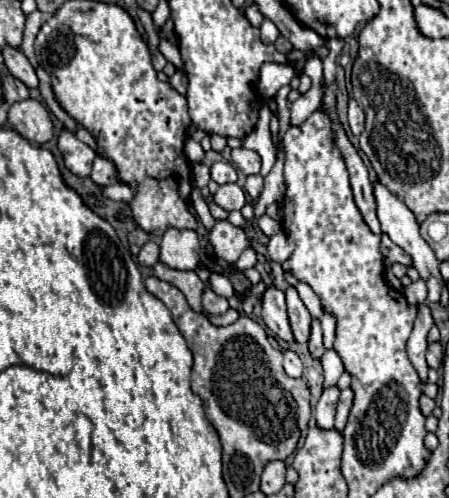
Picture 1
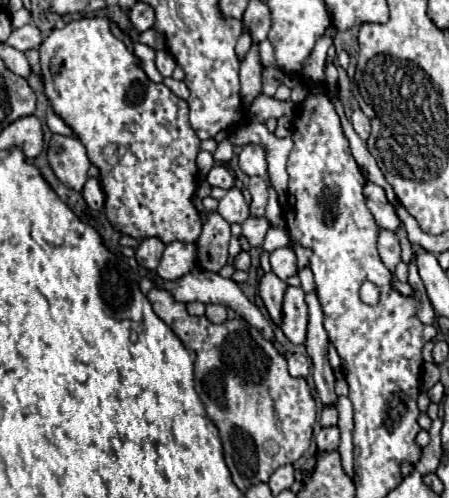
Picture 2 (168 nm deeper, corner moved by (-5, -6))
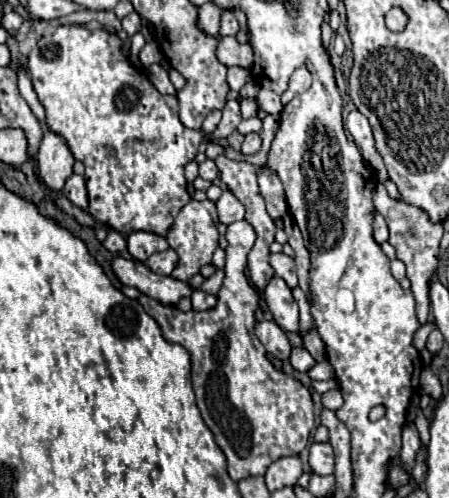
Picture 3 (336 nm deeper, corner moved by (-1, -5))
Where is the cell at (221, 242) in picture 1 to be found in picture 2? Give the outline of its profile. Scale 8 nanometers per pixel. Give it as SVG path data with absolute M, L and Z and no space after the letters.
M205 212L207 220L195 242L197 260L203 270L219 272L227 264L227 246L231 240L229 224L217 212Z

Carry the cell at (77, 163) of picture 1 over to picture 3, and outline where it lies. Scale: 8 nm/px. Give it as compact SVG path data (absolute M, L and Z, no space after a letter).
M43 127L37 165L39 165L39 175L43 177L47 187L53 191L61 191L65 187L65 181L73 175L73 163L75 159L65 139Z

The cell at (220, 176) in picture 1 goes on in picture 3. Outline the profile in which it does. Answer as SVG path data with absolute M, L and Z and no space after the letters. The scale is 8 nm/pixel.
M207 159L207 161L199 163L199 177L201 177L201 179L207 179L207 181L213 181L213 179L215 179L217 175L219 175L219 169L217 169L215 161Z

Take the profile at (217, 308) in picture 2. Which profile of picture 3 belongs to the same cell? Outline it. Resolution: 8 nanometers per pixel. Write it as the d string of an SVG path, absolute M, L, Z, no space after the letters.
M201 289L193 291L191 301L193 301L193 309L195 311L209 311L209 309L213 309L217 305L217 297L215 295L209 295L209 293L201 291Z

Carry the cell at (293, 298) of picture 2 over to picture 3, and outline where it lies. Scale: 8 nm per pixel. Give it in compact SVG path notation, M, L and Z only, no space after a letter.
M281 277L271 279L271 283L263 291L263 297L267 301L269 311L273 313L275 323L283 331L299 333L299 307L291 295L291 289Z

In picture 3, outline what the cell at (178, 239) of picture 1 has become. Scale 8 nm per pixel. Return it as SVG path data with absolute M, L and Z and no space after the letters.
M167 249L167 251L161 251L161 253L155 253L151 255L145 265L155 271L157 275L171 275L173 269L177 267L179 263L179 255L173 251L173 249Z

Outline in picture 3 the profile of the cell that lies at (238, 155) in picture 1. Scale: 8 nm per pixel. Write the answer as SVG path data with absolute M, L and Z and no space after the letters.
M247 135L245 141L243 141L243 147L241 147L241 153L243 155L253 155L261 149L261 137L259 135Z

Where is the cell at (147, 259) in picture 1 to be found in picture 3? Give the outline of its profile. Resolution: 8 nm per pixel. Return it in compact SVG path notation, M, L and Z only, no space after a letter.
M135 231L135 233L131 233L127 237L127 249L129 249L129 253L131 253L133 259L147 261L153 253L167 251L169 243L161 235L147 233L147 231Z

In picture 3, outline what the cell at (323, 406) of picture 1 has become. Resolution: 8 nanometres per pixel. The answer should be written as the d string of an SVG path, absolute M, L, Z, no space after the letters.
M313 443L309 449L309 465L317 475L333 475L335 455L331 451L331 443Z

